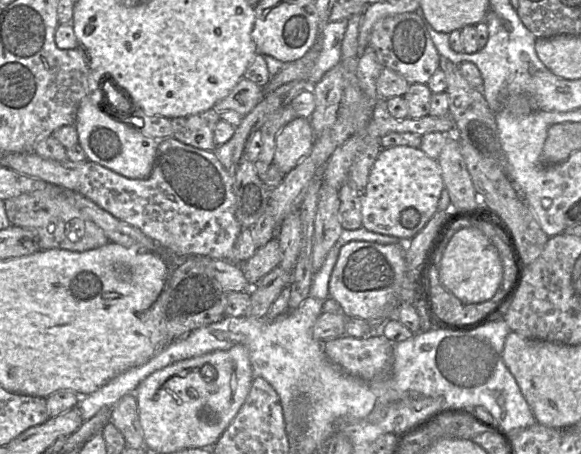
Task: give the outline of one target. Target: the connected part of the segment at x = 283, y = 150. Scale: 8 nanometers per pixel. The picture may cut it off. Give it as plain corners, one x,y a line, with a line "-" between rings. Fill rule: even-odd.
296,117
277,134
273,164
288,174
310,153
315,139
309,119

